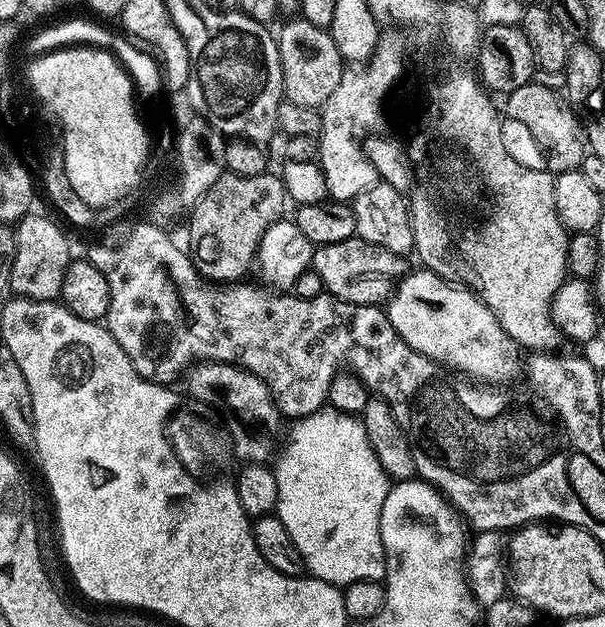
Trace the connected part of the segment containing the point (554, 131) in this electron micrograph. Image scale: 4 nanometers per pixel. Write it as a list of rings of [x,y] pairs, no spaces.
[[[536,79],[528,81],[523,87],[515,87],[515,91],[511,91],[504,98],[505,109],[504,112],[514,117],[527,132],[533,136],[533,141],[539,148],[545,152],[544,168],[548,172],[556,175],[558,173],[566,173],[572,169],[577,169],[587,152],[586,144],[586,126],[582,123],[574,109],[568,105],[564,96],[558,90],[551,87],[543,87]]]

